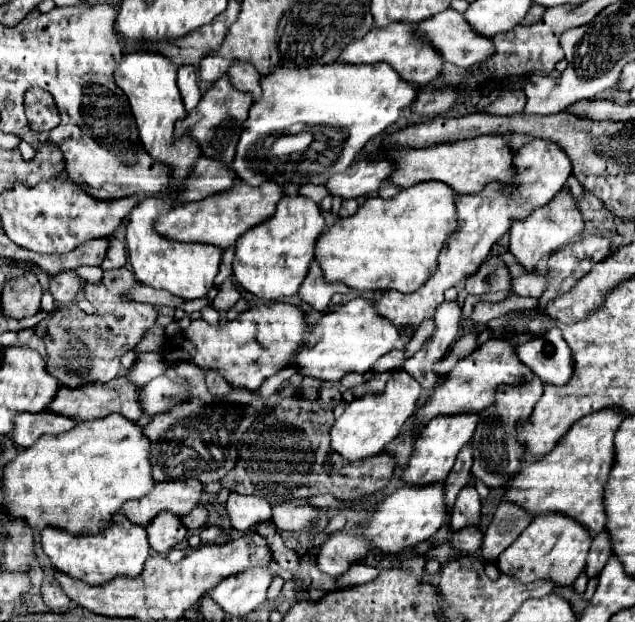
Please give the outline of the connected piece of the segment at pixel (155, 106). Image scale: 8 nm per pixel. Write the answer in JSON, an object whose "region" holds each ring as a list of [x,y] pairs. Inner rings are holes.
{"region":[[[141,50],[127,52],[121,58],[113,78],[115,78],[115,84],[125,92],[129,100],[145,150],[155,160],[169,162],[171,166],[175,166],[171,172],[171,178],[175,182],[183,182],[189,176],[191,164],[201,156],[201,152],[189,136],[183,136],[183,148],[173,144],[173,124],[179,118],[187,116],[181,102],[181,94],[177,90],[177,66],[169,58],[163,58],[161,54],[155,54],[155,52],[141,52]]]}

